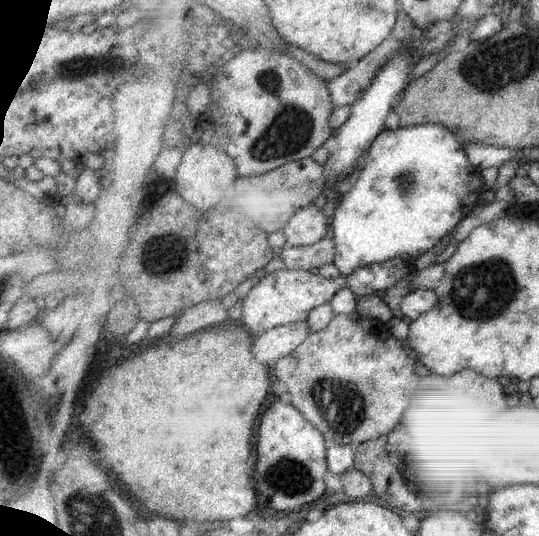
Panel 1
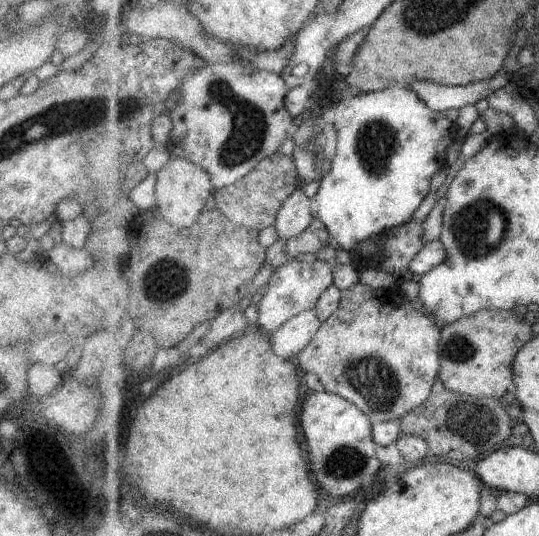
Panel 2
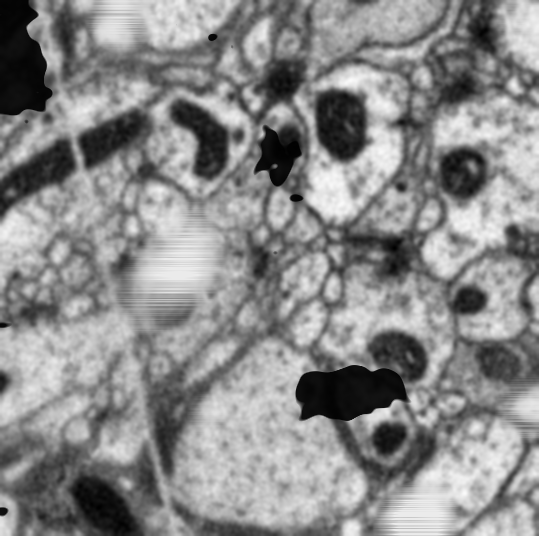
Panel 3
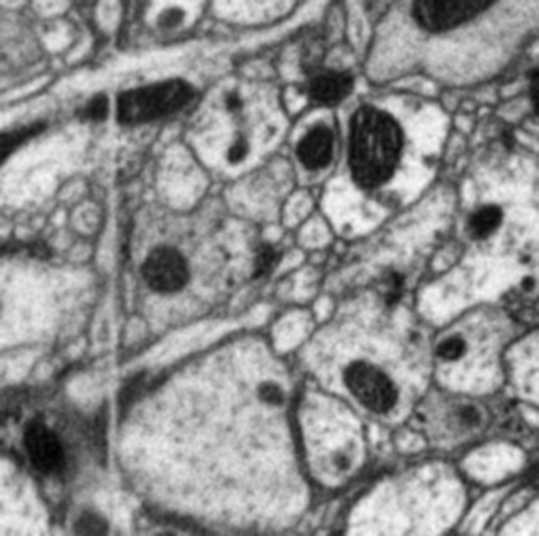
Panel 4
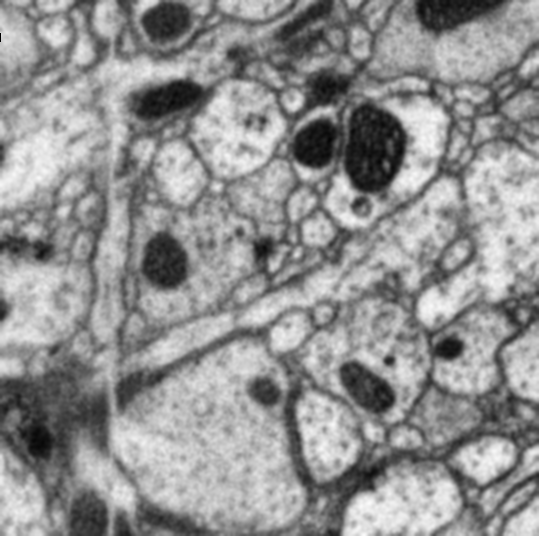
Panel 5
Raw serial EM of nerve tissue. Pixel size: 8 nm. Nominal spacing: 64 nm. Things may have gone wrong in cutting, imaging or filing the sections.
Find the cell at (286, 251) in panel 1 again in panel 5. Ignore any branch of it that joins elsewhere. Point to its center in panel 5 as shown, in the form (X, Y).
(318, 231)

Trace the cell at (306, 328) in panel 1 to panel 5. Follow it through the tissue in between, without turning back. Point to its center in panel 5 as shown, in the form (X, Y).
(290, 332)

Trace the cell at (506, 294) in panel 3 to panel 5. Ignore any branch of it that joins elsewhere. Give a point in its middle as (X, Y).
(466, 355)

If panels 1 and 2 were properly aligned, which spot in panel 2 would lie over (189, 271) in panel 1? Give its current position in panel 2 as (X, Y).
(193, 294)

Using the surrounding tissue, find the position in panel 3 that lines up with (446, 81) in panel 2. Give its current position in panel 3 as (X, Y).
(394, 43)

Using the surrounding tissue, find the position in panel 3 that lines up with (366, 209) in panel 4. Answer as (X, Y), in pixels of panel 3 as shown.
(348, 187)

